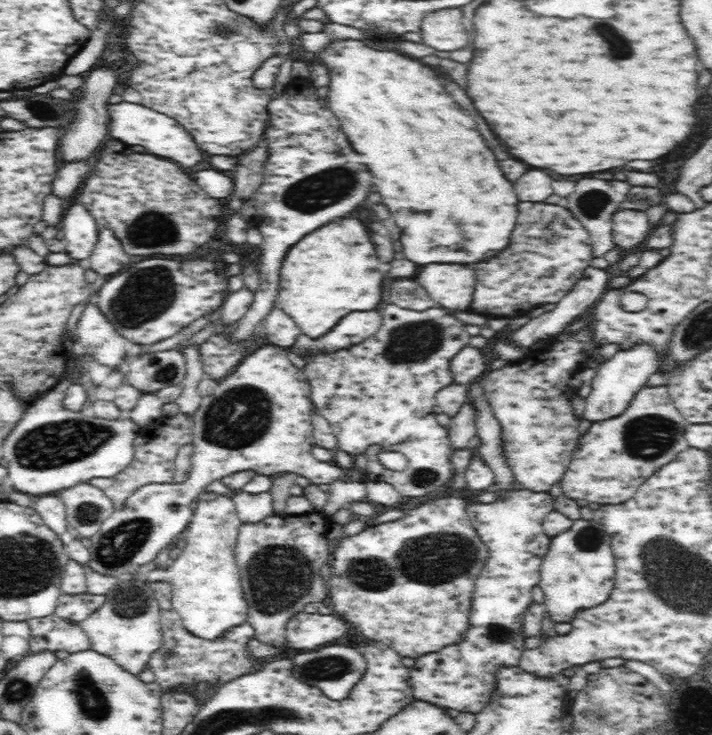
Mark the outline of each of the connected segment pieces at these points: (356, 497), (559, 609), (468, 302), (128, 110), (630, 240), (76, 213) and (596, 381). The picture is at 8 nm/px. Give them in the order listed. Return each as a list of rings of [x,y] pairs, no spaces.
[[[334,479],[328,483],[328,502],[324,506],[327,516],[333,517],[334,512],[345,509],[346,504],[366,502],[366,486],[346,480],[348,479]]]
[[[576,520],[568,530],[551,537],[537,582],[544,592],[543,604],[549,620],[570,624],[577,613],[603,603],[612,590],[614,573],[611,540],[597,521]]]
[[[424,265],[417,273],[418,284],[428,292],[428,297],[436,306],[448,310],[471,310],[474,297],[473,266]]]
[[[126,101],[110,103],[106,108],[108,109],[110,136],[113,140],[119,141],[121,147],[126,144],[130,147],[144,146],[148,150],[148,154],[170,158],[170,160],[178,162],[180,166],[194,166],[202,160],[200,150],[196,150],[196,146],[192,146],[192,138],[188,138],[184,134],[184,130],[180,126],[176,126],[176,122],[172,122],[164,114],[158,114],[145,105]]]
[[[622,210],[612,216],[614,242],[626,250],[636,248],[650,232],[646,214],[640,210]]]
[[[78,204],[72,205],[60,220],[64,231],[64,253],[76,261],[89,258],[98,240],[99,225],[88,211]]]
[[[640,344],[632,350],[620,350],[609,359],[601,359],[596,376],[592,378],[590,392],[585,396],[584,413],[581,414],[588,422],[608,421],[622,416],[635,394],[645,386],[652,374],[658,373],[659,362],[655,359],[655,352],[649,346]]]

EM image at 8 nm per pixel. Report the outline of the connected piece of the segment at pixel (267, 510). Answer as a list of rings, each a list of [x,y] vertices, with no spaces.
[[[236,490],[231,499],[241,523],[260,522],[264,518],[272,517],[274,511],[274,497],[270,491],[250,494],[243,490]]]

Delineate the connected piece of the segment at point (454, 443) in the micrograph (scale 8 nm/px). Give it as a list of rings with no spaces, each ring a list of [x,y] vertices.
[[[467,399],[454,413],[447,426],[447,435],[450,439],[451,449],[464,449],[468,441],[476,436],[476,407]]]

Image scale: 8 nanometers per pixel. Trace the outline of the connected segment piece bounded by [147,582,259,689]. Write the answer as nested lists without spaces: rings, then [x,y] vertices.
[[[167,582],[150,583],[156,600],[160,604],[159,622],[163,636],[163,648],[151,654],[147,668],[156,677],[161,688],[196,688],[198,684],[222,684],[234,678],[250,674],[259,659],[250,656],[248,642],[255,638],[254,627],[242,624],[229,631],[224,638],[214,642],[204,641],[182,628],[181,618],[171,604],[171,586]]]

